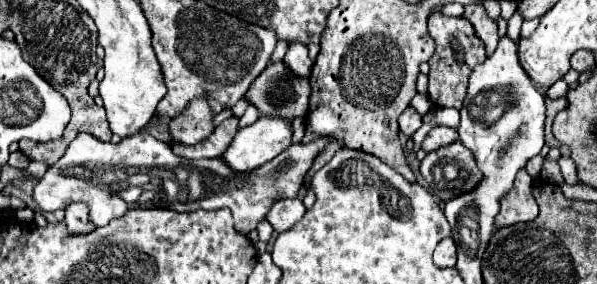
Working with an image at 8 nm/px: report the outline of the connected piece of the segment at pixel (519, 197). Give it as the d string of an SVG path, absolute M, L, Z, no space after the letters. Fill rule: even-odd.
M522 168L516 174L512 190L500 198L500 212L496 216L496 230L516 224L516 222L532 222L538 216L538 204L532 196L532 178Z

